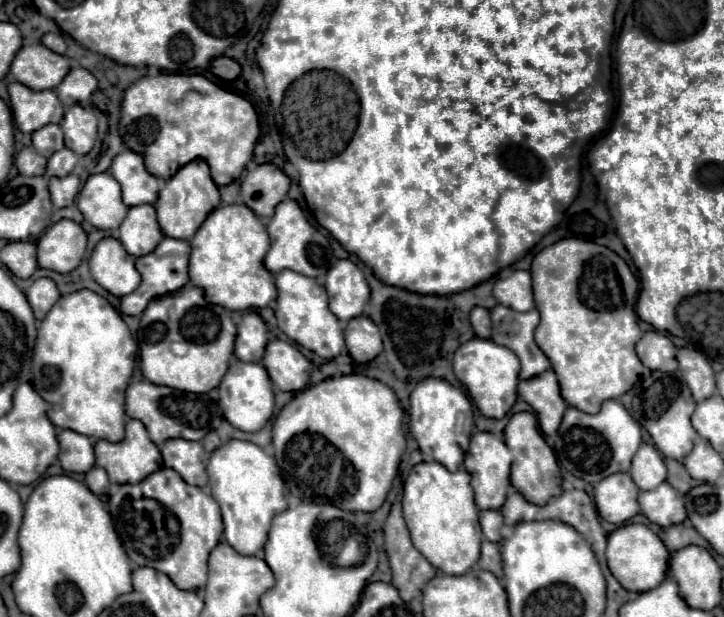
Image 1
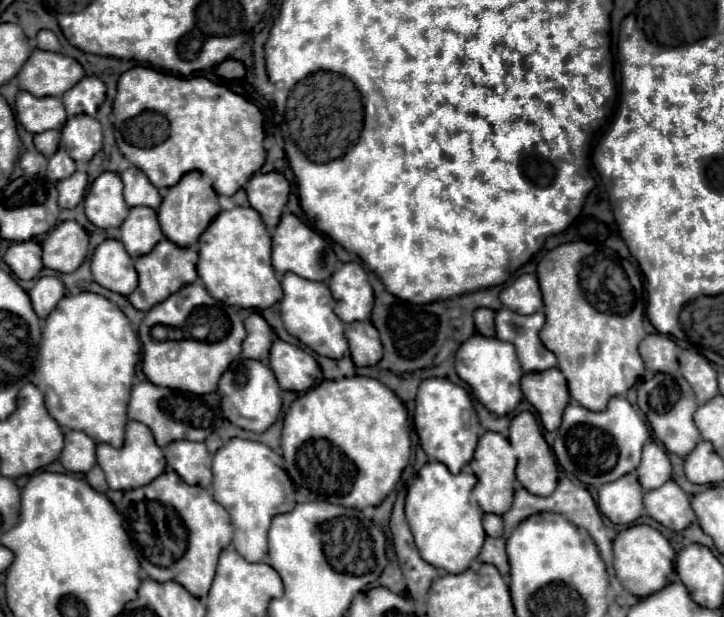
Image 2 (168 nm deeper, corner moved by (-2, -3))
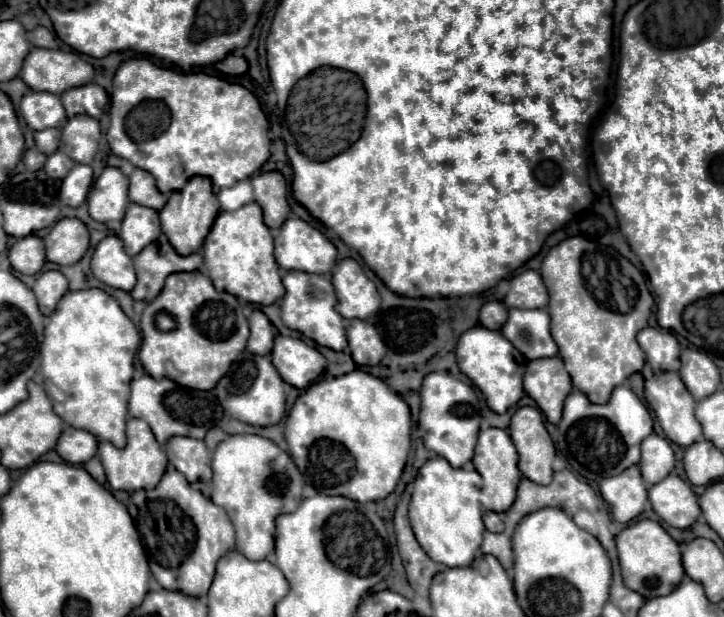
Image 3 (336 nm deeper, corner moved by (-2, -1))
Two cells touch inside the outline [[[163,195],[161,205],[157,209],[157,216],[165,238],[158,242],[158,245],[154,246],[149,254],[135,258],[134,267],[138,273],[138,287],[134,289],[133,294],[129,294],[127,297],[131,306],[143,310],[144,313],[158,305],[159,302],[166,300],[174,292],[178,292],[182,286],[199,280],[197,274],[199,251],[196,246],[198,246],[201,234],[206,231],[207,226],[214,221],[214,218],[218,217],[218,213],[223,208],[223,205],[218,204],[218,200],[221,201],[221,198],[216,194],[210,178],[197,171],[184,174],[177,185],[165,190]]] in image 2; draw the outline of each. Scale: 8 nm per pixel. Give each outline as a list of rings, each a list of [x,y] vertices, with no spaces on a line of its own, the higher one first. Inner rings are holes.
[[[197,171],[186,173],[182,176],[181,180],[177,182],[177,185],[165,190],[163,195],[161,205],[157,209],[157,216],[163,235],[165,235],[167,240],[173,242],[175,246],[181,248],[198,246],[201,234],[206,231],[207,226],[214,221],[214,218],[218,217],[218,213],[222,211],[223,208],[223,205],[220,206],[220,204],[218,204],[218,200],[221,201],[221,198],[220,195],[216,194],[210,178]]]
[[[166,237],[162,239],[149,254],[143,254],[142,257],[134,260],[134,267],[138,273],[138,287],[134,289],[133,294],[129,294],[127,297],[130,305],[138,310],[143,310],[145,313],[158,305],[159,302],[166,300],[174,292],[178,292],[182,286],[199,280],[197,274],[198,259],[198,248],[181,248],[175,246]]]

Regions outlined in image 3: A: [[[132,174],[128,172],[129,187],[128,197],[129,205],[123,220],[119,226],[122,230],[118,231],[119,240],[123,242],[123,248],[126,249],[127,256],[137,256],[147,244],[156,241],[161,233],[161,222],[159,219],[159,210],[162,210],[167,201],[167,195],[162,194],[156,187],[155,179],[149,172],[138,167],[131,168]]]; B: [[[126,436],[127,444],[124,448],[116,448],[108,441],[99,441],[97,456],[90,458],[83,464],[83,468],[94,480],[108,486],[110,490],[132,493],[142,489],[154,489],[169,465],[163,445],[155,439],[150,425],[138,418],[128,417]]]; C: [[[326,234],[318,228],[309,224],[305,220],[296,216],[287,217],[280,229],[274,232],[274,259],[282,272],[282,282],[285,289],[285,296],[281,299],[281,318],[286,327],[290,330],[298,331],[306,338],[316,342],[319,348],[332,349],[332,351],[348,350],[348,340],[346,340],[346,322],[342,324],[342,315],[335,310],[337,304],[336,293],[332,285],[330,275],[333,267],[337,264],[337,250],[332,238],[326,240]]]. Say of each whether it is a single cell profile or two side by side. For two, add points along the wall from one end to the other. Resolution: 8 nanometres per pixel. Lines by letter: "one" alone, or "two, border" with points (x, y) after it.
A: two, border (129, 203), (135, 202), (152, 207), (158, 211)
B: two, border (97, 456), (103, 468), (107, 485)
C: two, border (284, 271), (297, 269), (309, 273), (327, 275)

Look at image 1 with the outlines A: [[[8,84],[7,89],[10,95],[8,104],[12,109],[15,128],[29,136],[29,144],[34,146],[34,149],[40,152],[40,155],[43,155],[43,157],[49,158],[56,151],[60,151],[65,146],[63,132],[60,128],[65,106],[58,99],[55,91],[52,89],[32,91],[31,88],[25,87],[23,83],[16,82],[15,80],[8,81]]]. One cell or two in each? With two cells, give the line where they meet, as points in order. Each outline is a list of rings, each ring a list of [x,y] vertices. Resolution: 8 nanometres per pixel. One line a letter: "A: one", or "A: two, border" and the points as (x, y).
A: two, border (59, 124), (47, 124), (34, 130), (29, 136)

